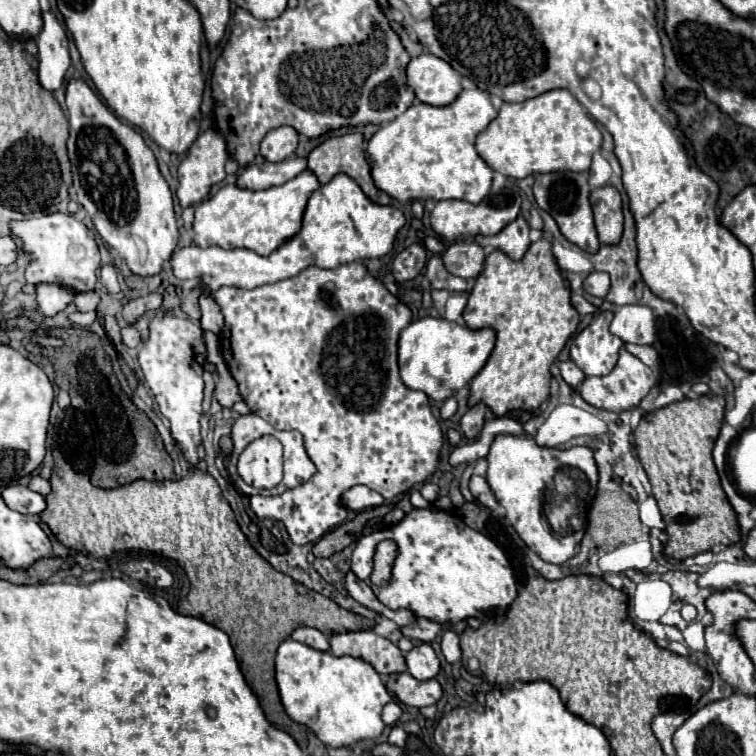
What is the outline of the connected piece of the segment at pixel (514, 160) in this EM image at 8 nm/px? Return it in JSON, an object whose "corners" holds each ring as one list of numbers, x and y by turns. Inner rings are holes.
{"corners":[[549,90,521,104,503,102,497,118,479,132,475,146,491,170,521,180,547,172,587,172,593,152,601,148,601,132,571,92]]}

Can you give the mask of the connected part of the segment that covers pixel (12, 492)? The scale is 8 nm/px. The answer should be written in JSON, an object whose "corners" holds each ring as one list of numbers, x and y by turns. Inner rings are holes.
{"corners":[[11,484,1,492,5,504,21,514,29,514,29,516,37,516,45,510,45,498,39,496,37,492,31,492,27,486,21,484]]}

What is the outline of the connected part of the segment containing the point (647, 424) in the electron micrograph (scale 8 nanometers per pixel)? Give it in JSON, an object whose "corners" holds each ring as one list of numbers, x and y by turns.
{"corners":[[699,396,695,400,683,398,679,402,673,402,665,408,653,410,645,414,639,422,639,426,633,430,635,436,635,450,637,456,647,472,647,478,653,488,653,498,659,504,663,522,665,522,665,532,667,532,667,542,663,544,663,554,669,560,685,560,691,558,699,552,707,552,717,544,729,546,739,540,739,526,735,512,721,488,711,450,713,444,719,436,719,428,723,424,723,414,725,414,725,400,723,396]]}

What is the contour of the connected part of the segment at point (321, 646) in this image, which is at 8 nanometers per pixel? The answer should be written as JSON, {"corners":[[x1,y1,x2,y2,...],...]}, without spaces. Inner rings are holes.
{"corners":[[301,626,301,628,297,628,297,630,291,634,291,638,297,640,297,642,303,642,303,644,315,648,315,650,321,650,321,652,327,652,327,650,329,650,329,640,327,640,327,636,325,636,323,632,319,632,319,630,315,630,315,628]]}

